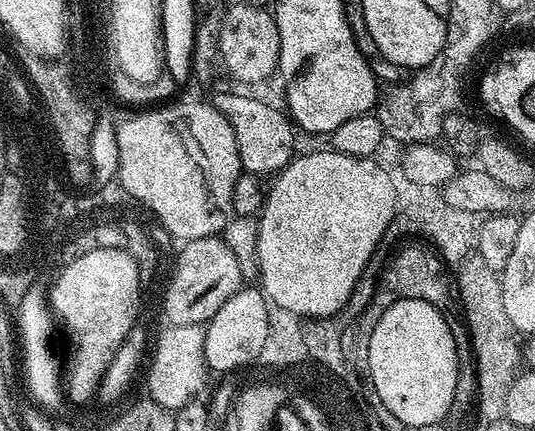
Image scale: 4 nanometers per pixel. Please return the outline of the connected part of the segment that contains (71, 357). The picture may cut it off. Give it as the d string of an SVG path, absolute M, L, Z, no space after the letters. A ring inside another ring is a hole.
M126 247L103 248L83 254L67 266L65 275L55 289L55 296L49 305L52 313L63 323L67 336L71 339L71 353L65 358L65 396L75 404L85 404L96 399L96 392L115 351L125 342L132 327L137 324L135 315L139 312L138 264L127 252Z

